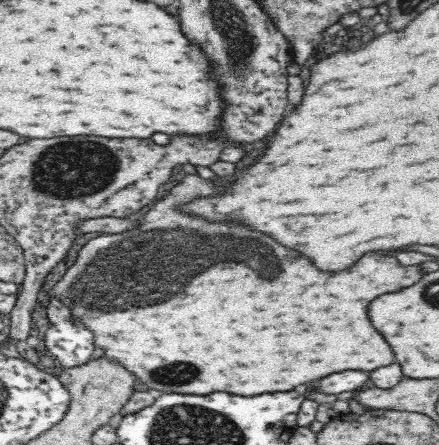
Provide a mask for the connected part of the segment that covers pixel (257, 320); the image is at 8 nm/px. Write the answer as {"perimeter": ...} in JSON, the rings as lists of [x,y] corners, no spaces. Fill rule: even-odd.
{"perimeter":[[[185,175],[182,179],[172,188],[173,191],[155,201],[155,207],[147,212],[137,229],[127,233],[102,234],[88,240],[73,265],[47,292],[47,301],[53,298],[61,300],[61,304],[71,310],[73,321],[81,322],[91,331],[95,348],[105,352],[105,359],[123,365],[147,389],[183,395],[209,395],[215,391],[261,395],[271,391],[291,391],[297,385],[317,381],[323,375],[347,369],[373,371],[395,361],[391,347],[367,319],[367,305],[383,293],[399,291],[417,283],[423,277],[417,265],[403,267],[395,257],[367,253],[347,271],[317,271],[299,253],[287,251],[263,233],[249,231],[235,223],[219,225],[179,213],[177,205],[221,191],[199,175]],[[115,299],[117,305],[125,299],[131,309],[123,313],[113,311]]]}

